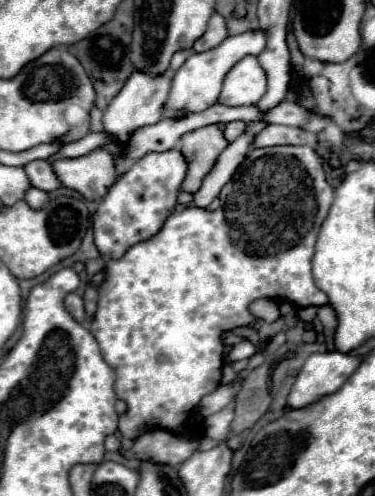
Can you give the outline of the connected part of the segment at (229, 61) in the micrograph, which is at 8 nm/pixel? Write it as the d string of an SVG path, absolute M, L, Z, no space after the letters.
M250 30L250 32L244 32L244 34L238 34L238 36L228 36L220 46L208 50L208 52L202 52L202 54L192 54L184 64L182 68L174 74L172 78L172 86L174 86L174 92L170 92L168 96L168 102L164 104L164 108L168 112L172 110L188 110L190 112L202 112L206 110L208 106L212 106L216 100L218 100L218 94L220 94L220 84L226 76L226 72L238 62L242 60L244 56L252 54L252 56L258 56L266 46L266 34L264 30Z

